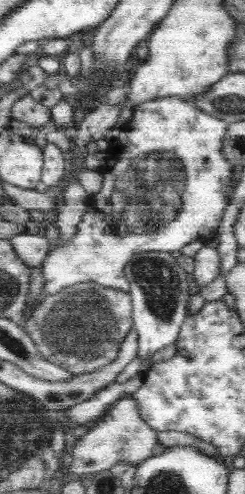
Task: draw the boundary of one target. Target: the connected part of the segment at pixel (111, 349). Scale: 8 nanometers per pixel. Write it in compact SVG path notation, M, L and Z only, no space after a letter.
M87 281L67 286L58 294L46 296L25 316L24 331L33 340L42 357L73 373L91 373L109 365L118 357L122 342L131 331L129 292Z

